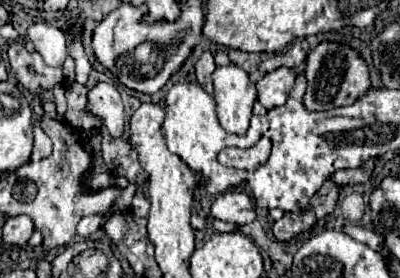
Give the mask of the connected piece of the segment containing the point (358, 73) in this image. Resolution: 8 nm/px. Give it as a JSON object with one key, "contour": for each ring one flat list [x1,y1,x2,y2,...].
{"contour":[[322,42,318,44,306,58,306,80,308,90,304,94,304,106,308,110,334,110,346,104,352,104,354,100,366,96,370,90,370,78,368,78,368,64,348,46]]}

